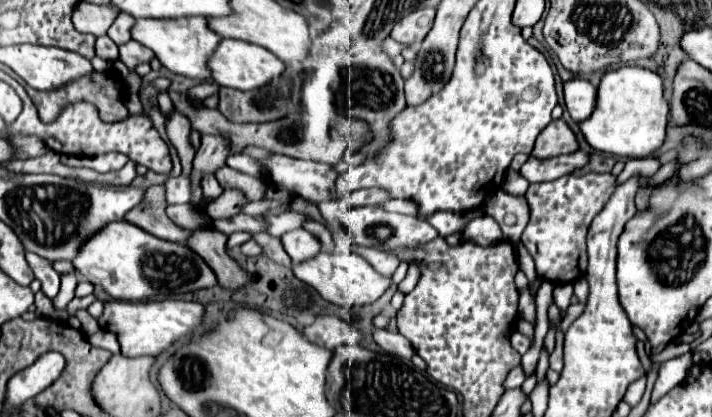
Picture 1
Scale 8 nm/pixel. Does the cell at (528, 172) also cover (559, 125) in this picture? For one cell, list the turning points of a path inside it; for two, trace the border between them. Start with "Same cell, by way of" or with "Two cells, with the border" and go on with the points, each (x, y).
Two cells, with the border (530, 155), (534, 156), (535, 158), (547, 159), (554, 158), (555, 156), (560, 155), (572, 154), (579, 149)

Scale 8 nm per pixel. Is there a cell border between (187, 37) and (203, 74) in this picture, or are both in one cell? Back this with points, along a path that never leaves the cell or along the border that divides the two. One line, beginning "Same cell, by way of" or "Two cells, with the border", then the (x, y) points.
Same cell, by way of (194, 56)

